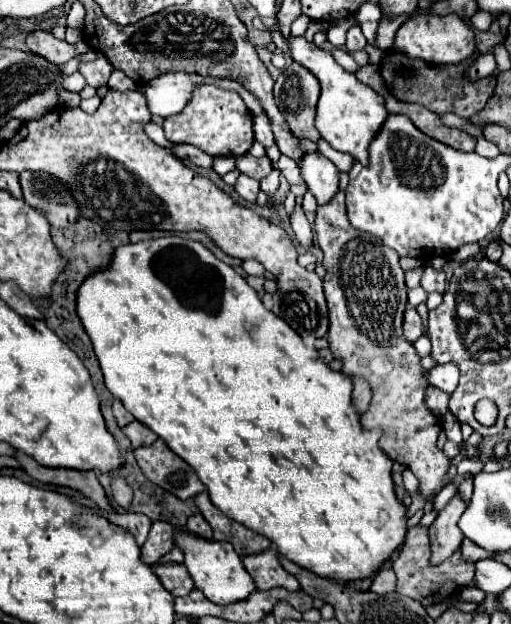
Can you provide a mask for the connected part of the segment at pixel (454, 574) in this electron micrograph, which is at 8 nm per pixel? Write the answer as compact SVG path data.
M417 524L407 532L407 542L405 542L401 554L397 556L397 560L393 562L393 570L397 574L397 592L403 596L409 596L413 600L419 600L423 606L431 606L437 600L443 602L443 600L451 598L451 594L457 592L457 588L467 586L475 576L475 562L463 560L461 550L457 550L453 556L449 556L447 560L443 560L437 566L433 566L429 562L429 558L431 558L429 528Z

